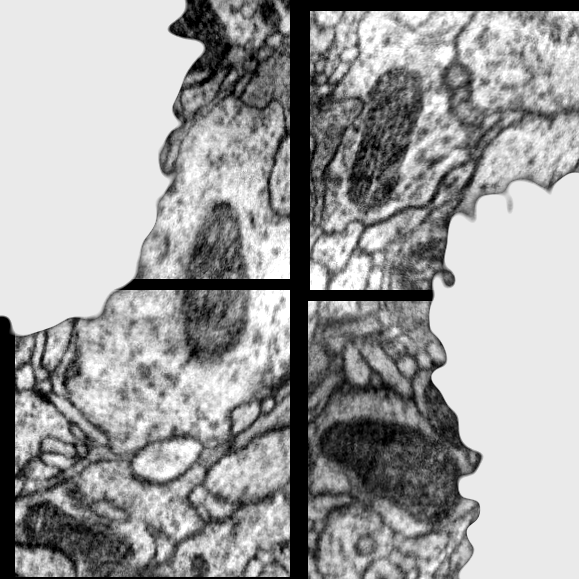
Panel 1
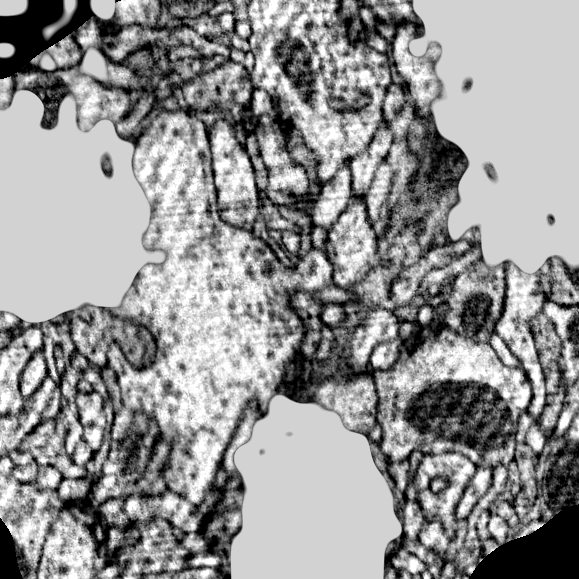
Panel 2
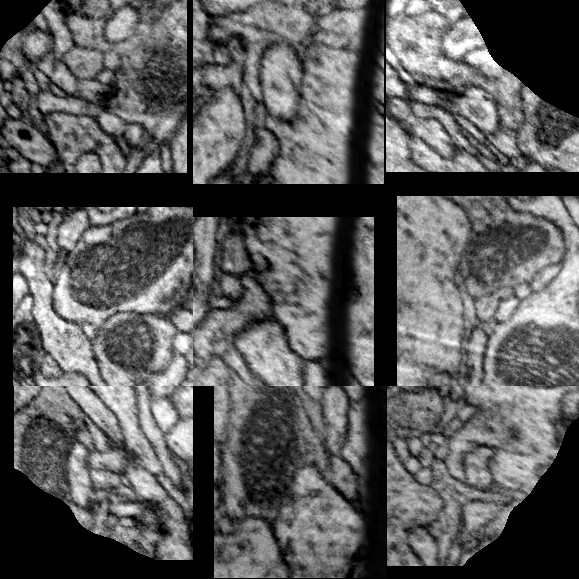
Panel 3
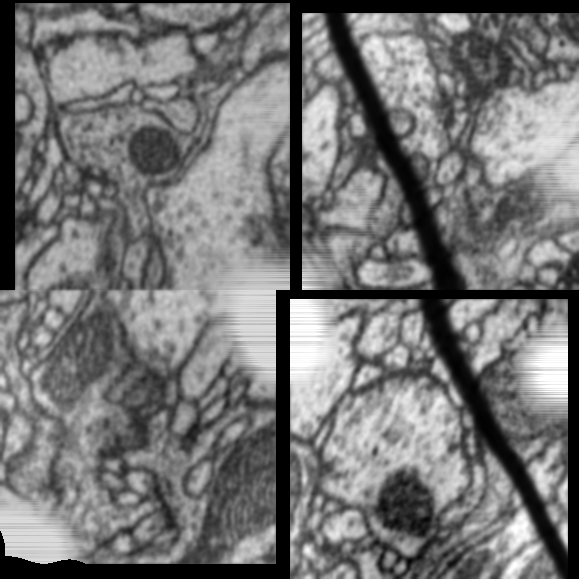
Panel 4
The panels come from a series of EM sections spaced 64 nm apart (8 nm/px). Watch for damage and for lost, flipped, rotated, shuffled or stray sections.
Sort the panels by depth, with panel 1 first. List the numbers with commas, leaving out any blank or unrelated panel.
1, 3, 2, 4

